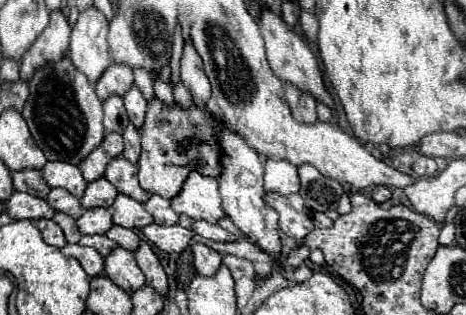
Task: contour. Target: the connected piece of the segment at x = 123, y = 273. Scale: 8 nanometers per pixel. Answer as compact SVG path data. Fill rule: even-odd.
M117 247L107 259L105 259L105 275L119 285L129 295L135 293L145 285L145 275L139 269L135 257L131 251Z

